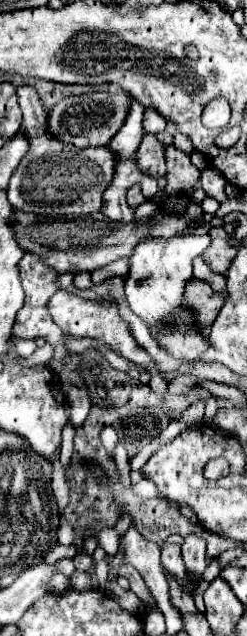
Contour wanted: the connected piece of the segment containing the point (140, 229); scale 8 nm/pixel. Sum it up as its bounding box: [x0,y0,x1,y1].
[16,195,202,273]

